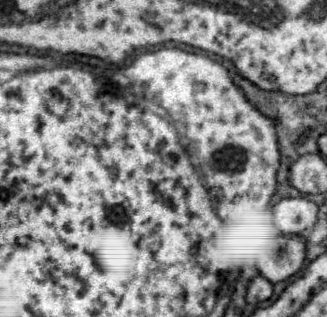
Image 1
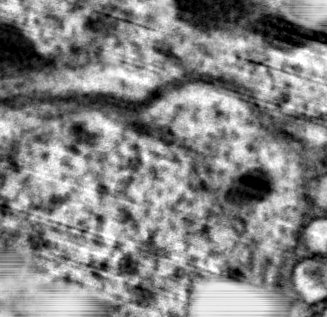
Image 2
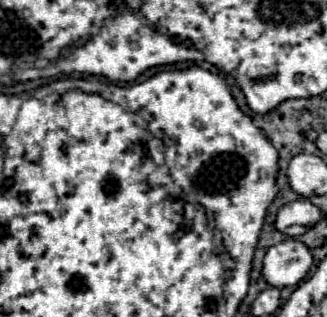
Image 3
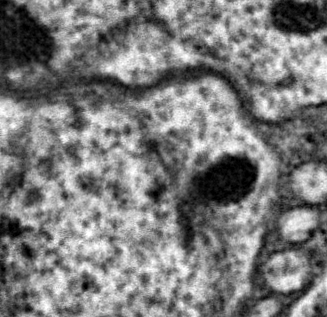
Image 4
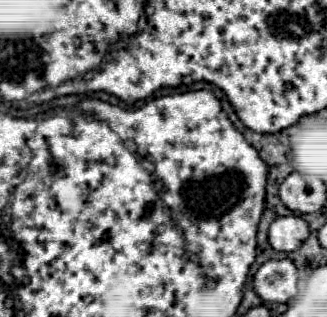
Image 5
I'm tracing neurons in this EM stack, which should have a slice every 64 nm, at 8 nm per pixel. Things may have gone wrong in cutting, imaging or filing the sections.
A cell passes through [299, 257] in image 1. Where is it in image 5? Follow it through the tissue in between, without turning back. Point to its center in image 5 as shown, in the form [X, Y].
[276, 282]

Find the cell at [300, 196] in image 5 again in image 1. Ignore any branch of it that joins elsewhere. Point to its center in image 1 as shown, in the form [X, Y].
[311, 175]

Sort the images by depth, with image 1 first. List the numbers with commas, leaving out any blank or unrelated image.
1, 2, 3, 4, 5

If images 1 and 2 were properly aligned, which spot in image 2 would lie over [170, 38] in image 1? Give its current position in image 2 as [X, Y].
[190, 68]

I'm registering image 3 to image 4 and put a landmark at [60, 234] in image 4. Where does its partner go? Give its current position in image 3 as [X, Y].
[53, 234]

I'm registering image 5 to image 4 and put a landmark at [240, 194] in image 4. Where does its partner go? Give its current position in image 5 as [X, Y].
[234, 203]

